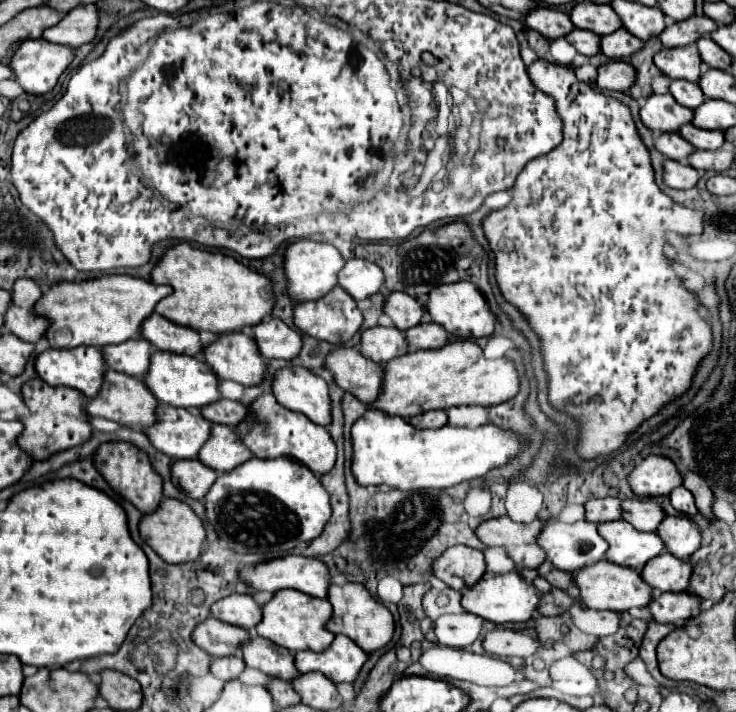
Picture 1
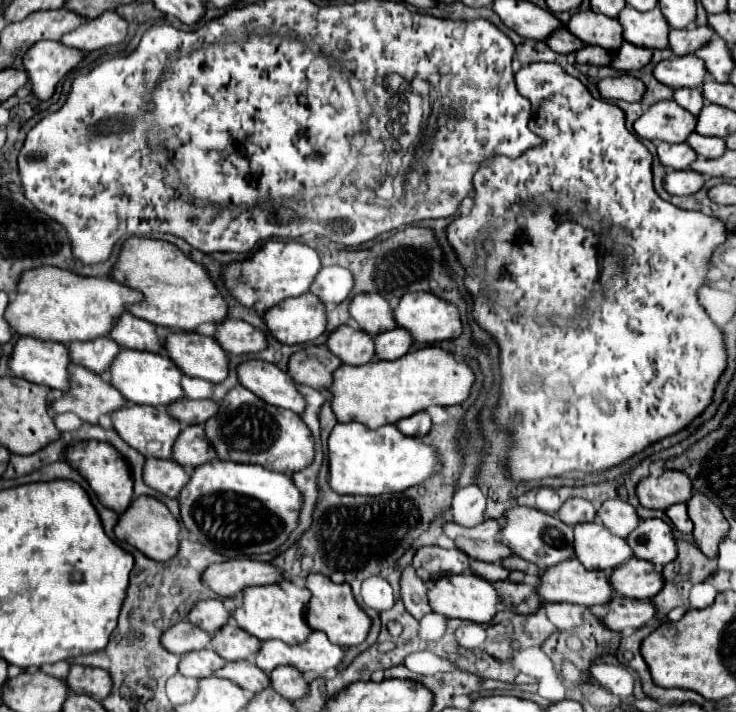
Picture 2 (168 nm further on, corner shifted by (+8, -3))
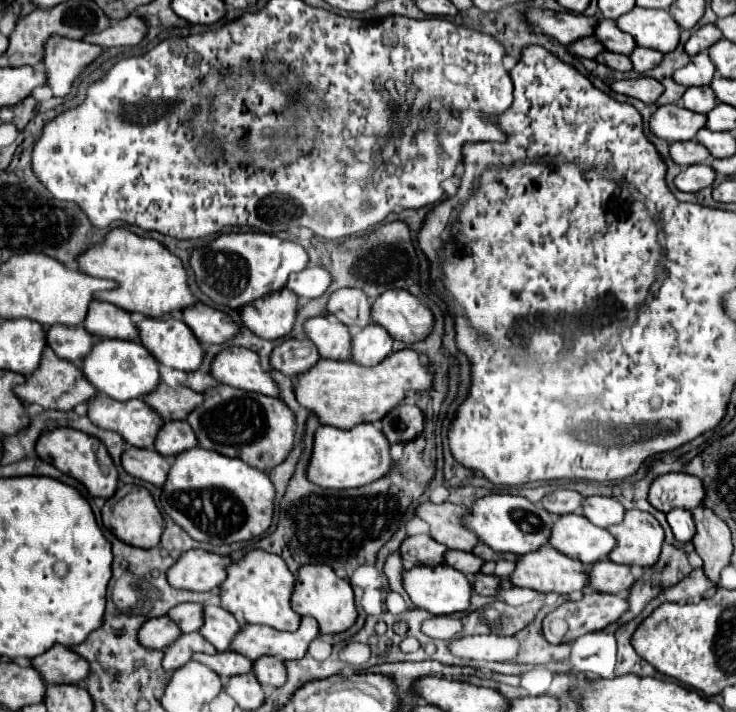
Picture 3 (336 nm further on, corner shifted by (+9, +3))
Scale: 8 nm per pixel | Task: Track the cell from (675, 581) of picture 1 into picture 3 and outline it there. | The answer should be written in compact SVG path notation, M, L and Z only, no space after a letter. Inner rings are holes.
M611 560L593 564L589 574L589 586L607 594L625 594L631 590L631 584L635 584L631 566L615 564Z

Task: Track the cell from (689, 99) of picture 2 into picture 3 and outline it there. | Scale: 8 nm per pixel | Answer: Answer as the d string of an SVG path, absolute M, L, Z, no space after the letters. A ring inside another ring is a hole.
M709 86L687 88L683 94L683 106L699 114L707 114L711 108L715 108L715 104L717 104L717 98Z

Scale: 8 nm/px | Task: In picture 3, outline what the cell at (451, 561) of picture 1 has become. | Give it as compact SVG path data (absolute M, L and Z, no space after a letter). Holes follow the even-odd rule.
M409 536L407 540L403 540L399 552L407 566L435 566L445 562L447 548L435 542L431 536Z

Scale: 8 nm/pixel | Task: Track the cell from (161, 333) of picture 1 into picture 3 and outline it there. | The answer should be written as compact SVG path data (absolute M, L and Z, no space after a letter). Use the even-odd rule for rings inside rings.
M93 300L83 322L85 330L99 338L121 338L121 340L139 340L139 330L131 320L131 314L107 304L103 300Z

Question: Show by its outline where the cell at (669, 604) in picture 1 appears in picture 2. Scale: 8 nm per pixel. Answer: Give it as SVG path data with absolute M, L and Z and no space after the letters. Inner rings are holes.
M614 596L608 602L610 610L600 618L600 622L608 630L616 632L626 632L628 628L640 628L646 626L650 620L654 620L654 606L650 600L634 600L634 598L624 598L624 596Z

